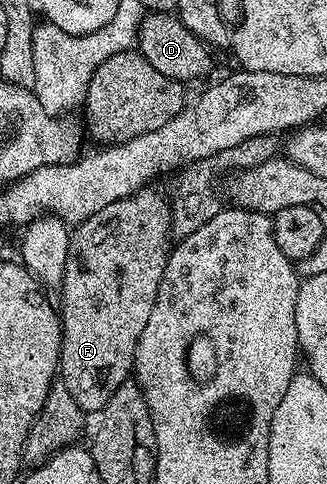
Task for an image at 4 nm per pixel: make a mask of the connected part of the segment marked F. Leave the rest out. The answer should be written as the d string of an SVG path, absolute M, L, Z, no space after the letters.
M156 187L139 189L126 199L118 199L118 203L110 203L110 207L102 207L98 215L90 215L90 219L81 221L71 230L66 271L58 300L62 326L58 377L85 414L96 415L103 411L110 395L114 395L114 391L129 380L136 364L138 339L142 335L142 327L146 327L150 319L150 311L154 311L162 271L166 271L168 254L173 248L172 207L167 196L161 190L159 193Z

